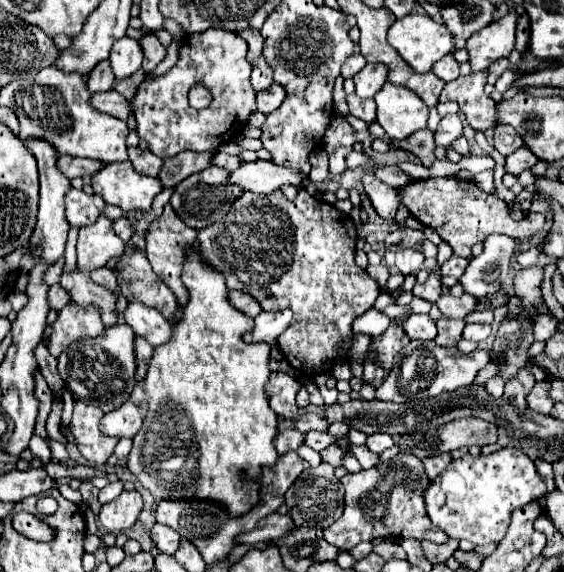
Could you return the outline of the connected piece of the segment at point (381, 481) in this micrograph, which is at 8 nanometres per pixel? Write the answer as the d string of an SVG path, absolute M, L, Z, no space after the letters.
M399 453L395 459L367 471L347 473L341 483L345 487L345 511L341 519L323 531L323 537L341 551L349 551L361 541L375 541L379 537L429 539L433 543L445 543L449 539L425 513L423 493L429 487L429 477L425 477L423 463L415 455Z

